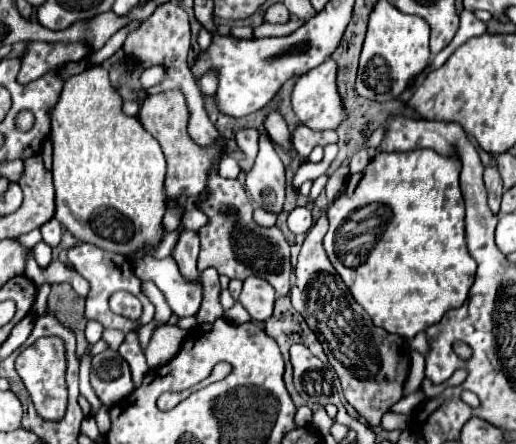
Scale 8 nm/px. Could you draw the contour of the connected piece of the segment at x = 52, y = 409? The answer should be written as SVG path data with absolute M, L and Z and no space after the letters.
M44 336L38 338L32 346L28 346L26 350L22 350L22 354L16 360L16 372L20 374L20 378L24 380L30 398L34 402L36 412L46 418L46 420L60 420L66 414L66 380L64 380L64 340L56 338L56 336Z

